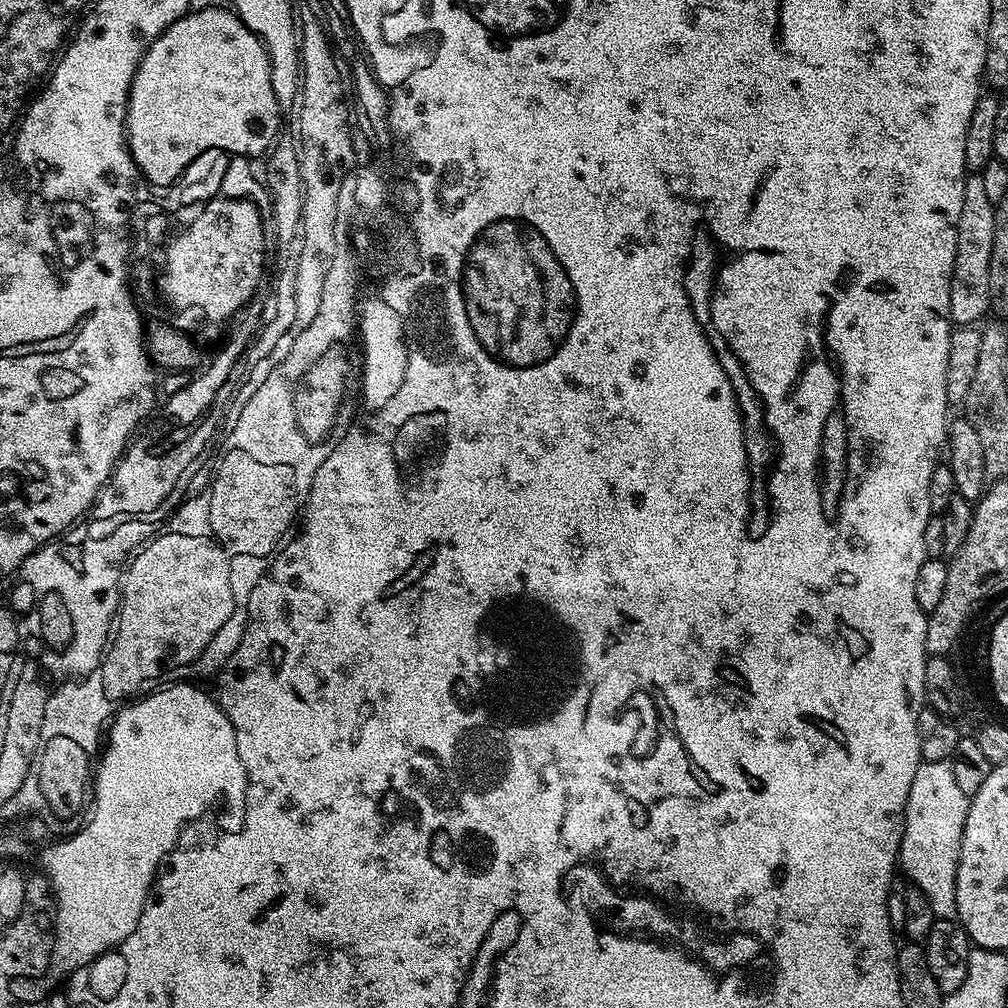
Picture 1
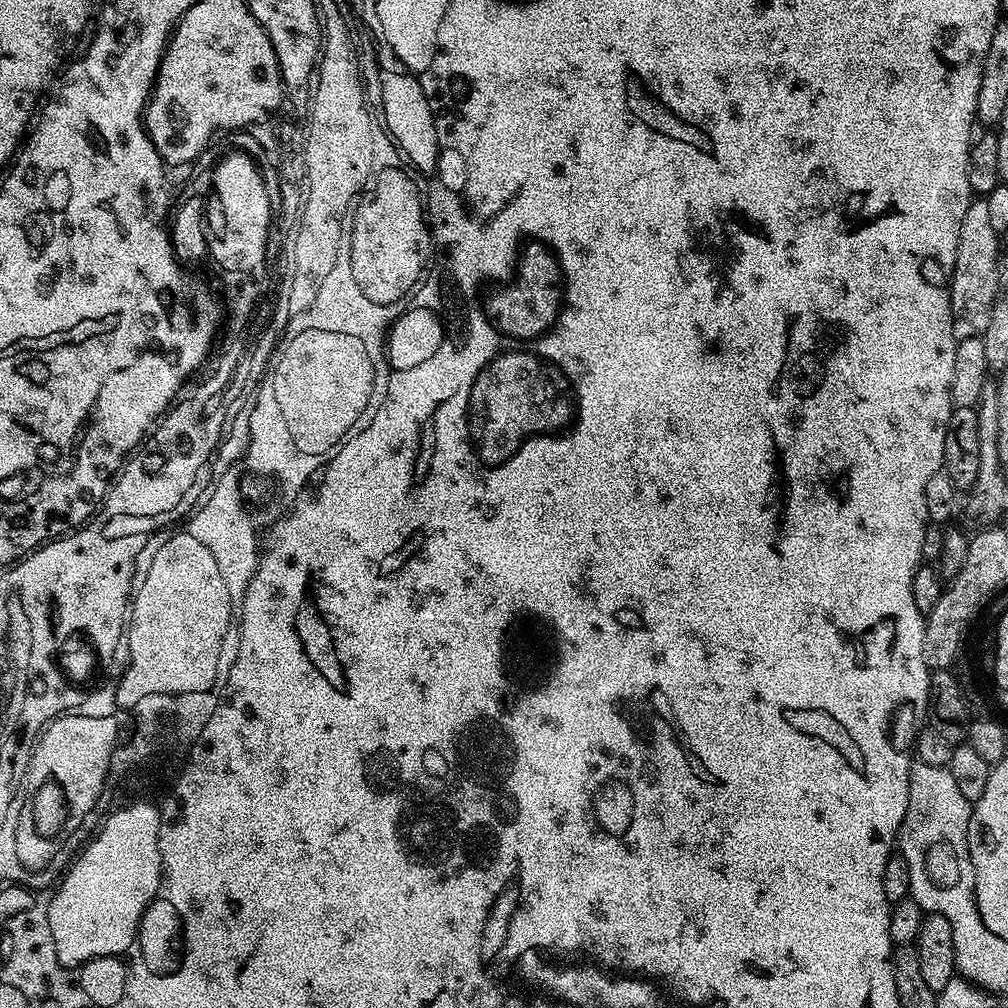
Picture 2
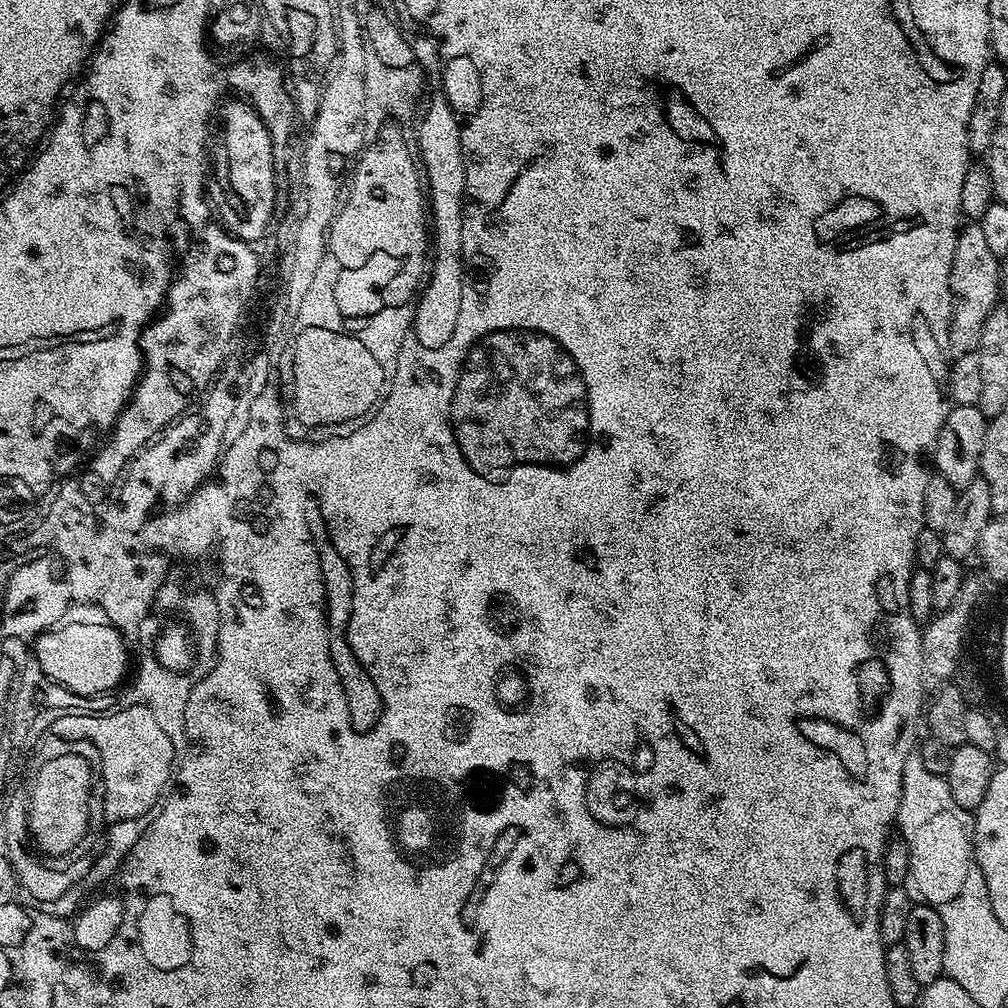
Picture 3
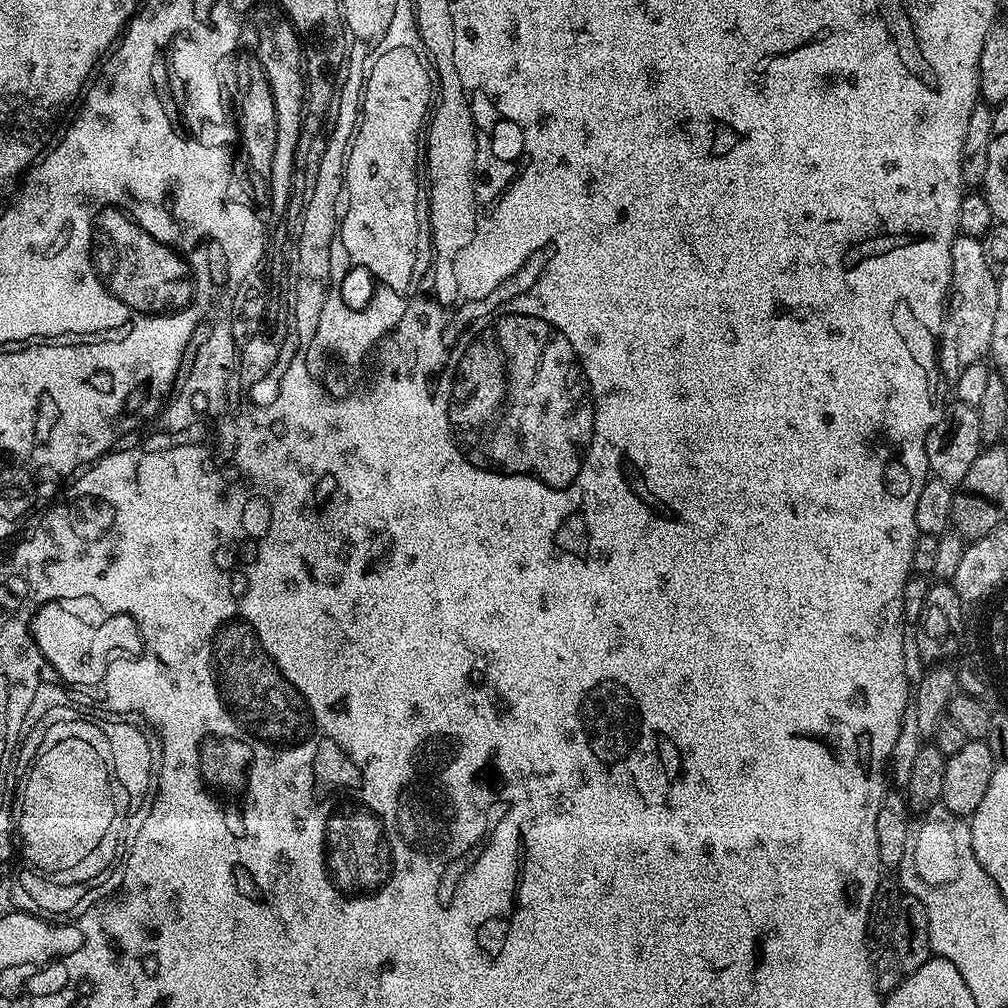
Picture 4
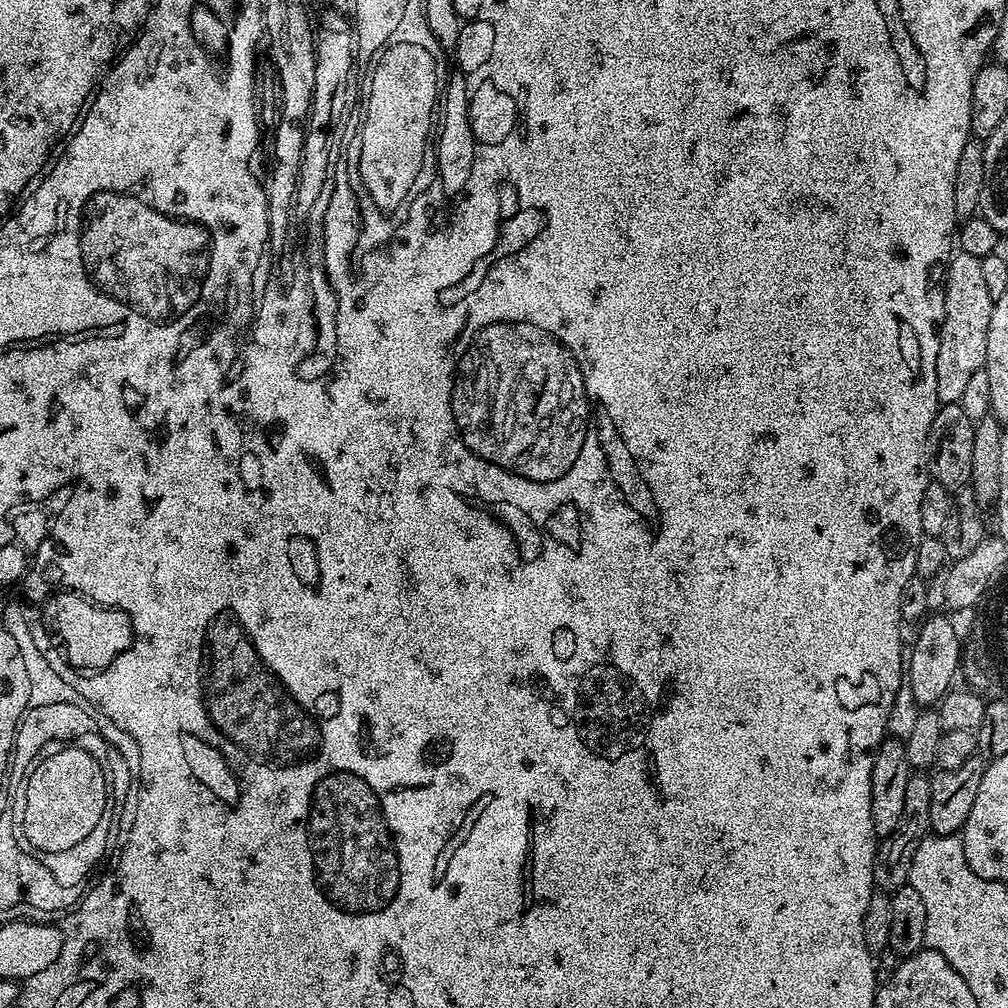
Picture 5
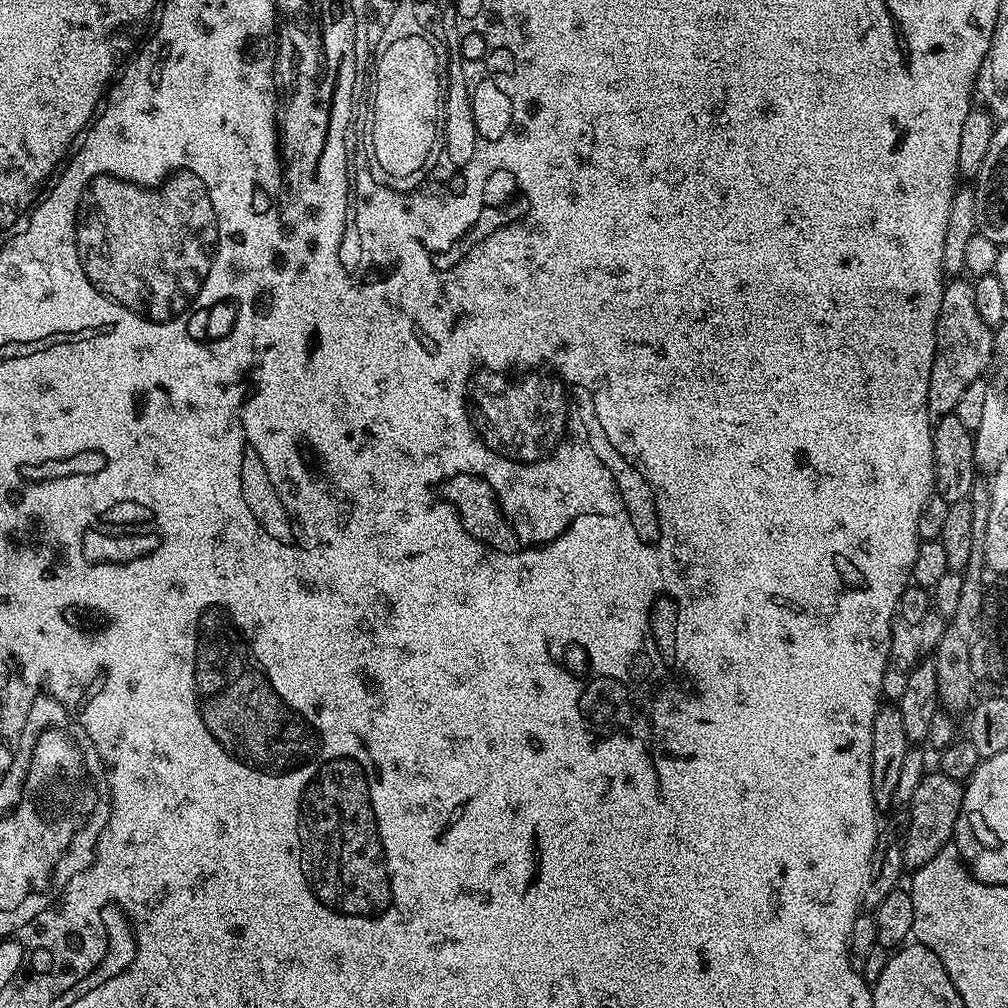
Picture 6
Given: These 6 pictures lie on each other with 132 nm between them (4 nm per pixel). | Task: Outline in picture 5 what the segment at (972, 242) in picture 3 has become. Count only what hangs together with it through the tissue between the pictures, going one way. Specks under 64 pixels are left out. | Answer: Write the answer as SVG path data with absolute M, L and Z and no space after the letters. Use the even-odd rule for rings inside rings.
M965 252L953 255L946 265L944 321L940 323L940 345L936 377L941 404L960 401L969 379L981 372L986 358L986 330L990 330L992 295L982 275L981 257Z

